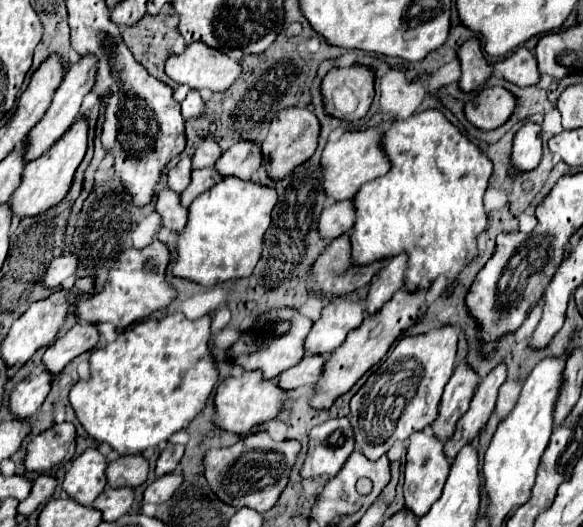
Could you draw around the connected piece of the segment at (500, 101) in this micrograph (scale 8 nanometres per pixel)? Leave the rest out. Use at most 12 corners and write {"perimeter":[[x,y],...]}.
{"perimeter":[[482,88],[466,102],[466,118],[482,130],[508,122],[518,98]]}

